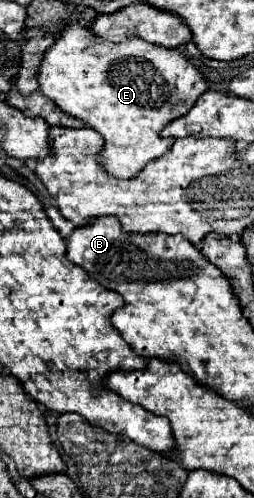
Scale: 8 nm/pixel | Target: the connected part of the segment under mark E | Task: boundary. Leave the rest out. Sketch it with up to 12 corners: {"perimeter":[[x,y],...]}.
{"perimeter":[[65,25],[39,91],[135,177],[207,91],[177,49]]}

